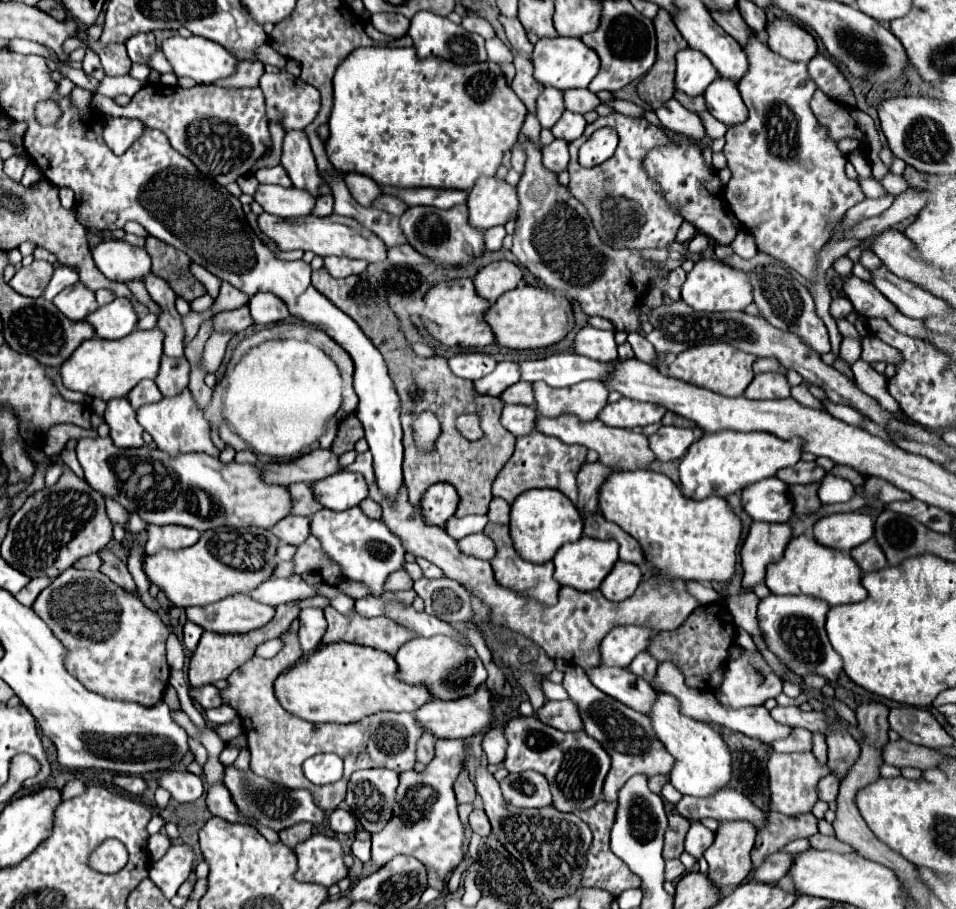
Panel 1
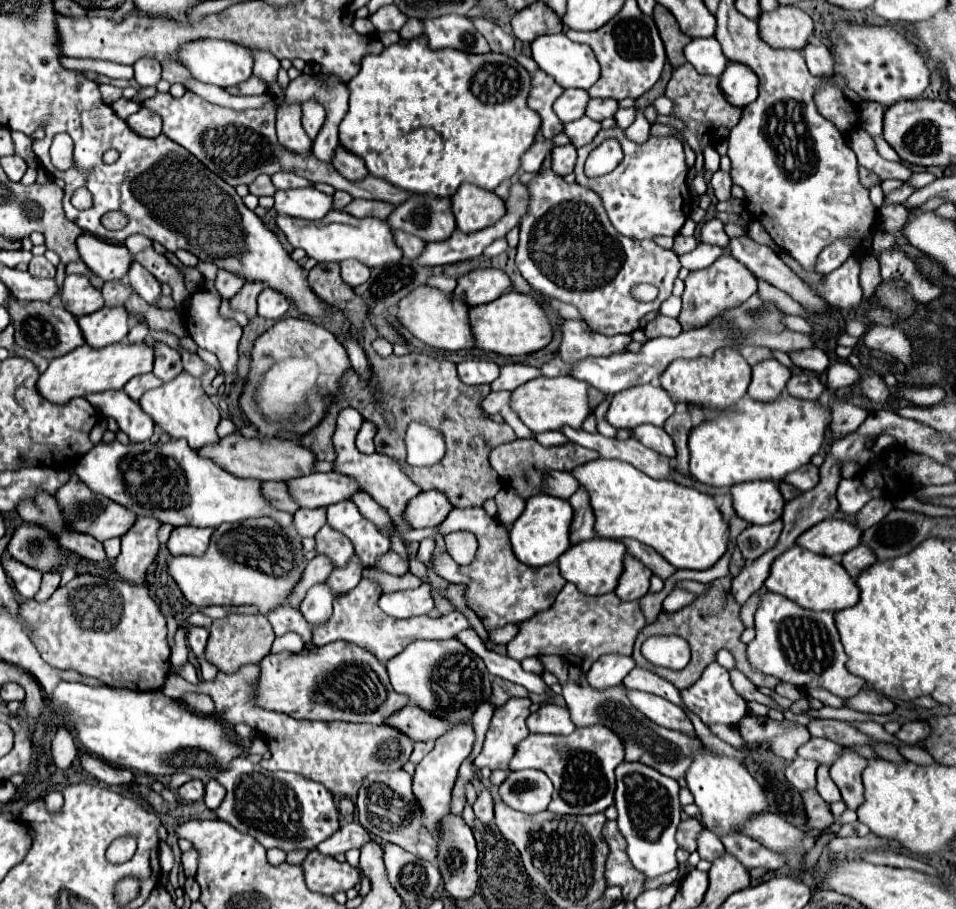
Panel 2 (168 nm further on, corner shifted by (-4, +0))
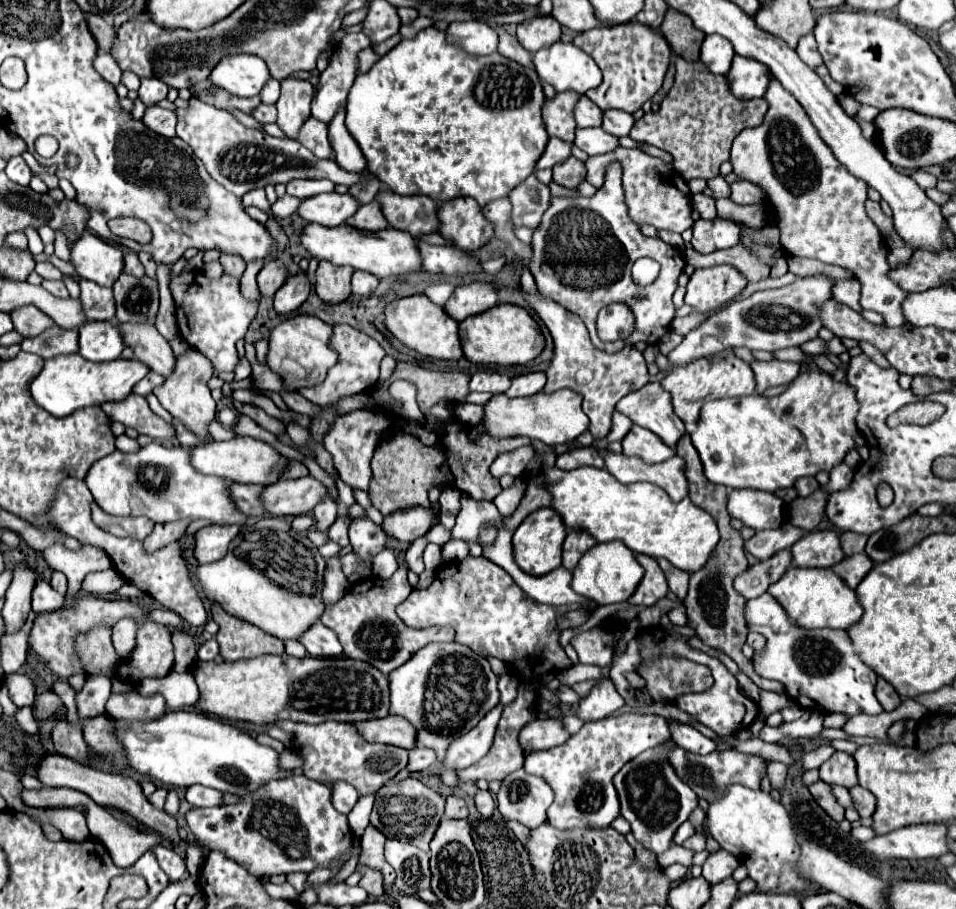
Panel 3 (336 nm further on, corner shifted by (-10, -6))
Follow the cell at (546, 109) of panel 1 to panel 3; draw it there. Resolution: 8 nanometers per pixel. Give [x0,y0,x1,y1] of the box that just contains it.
[575,95,603,127]

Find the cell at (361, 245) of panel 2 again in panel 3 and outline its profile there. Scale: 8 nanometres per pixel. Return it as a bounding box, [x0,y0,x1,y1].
[301,223,423,279]

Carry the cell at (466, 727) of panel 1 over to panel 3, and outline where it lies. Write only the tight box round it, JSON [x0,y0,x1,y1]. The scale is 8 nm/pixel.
[353,717,415,747]

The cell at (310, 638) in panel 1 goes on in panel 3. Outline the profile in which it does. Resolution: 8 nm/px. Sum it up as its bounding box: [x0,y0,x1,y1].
[323,555,349,605]

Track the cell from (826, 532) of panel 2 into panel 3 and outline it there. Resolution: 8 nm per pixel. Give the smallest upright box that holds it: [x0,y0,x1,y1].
[791,531,845,567]

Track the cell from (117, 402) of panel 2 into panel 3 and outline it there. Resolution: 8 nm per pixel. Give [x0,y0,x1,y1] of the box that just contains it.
[101,393,175,439]

